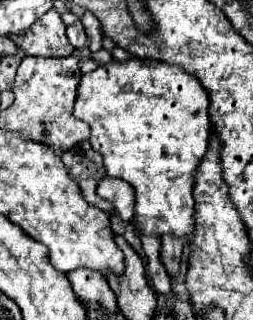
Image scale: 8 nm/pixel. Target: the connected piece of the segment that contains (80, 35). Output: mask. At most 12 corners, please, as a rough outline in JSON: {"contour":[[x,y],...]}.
{"contour":[[81,23],[67,27],[69,43],[75,49],[87,45],[87,35]]}

